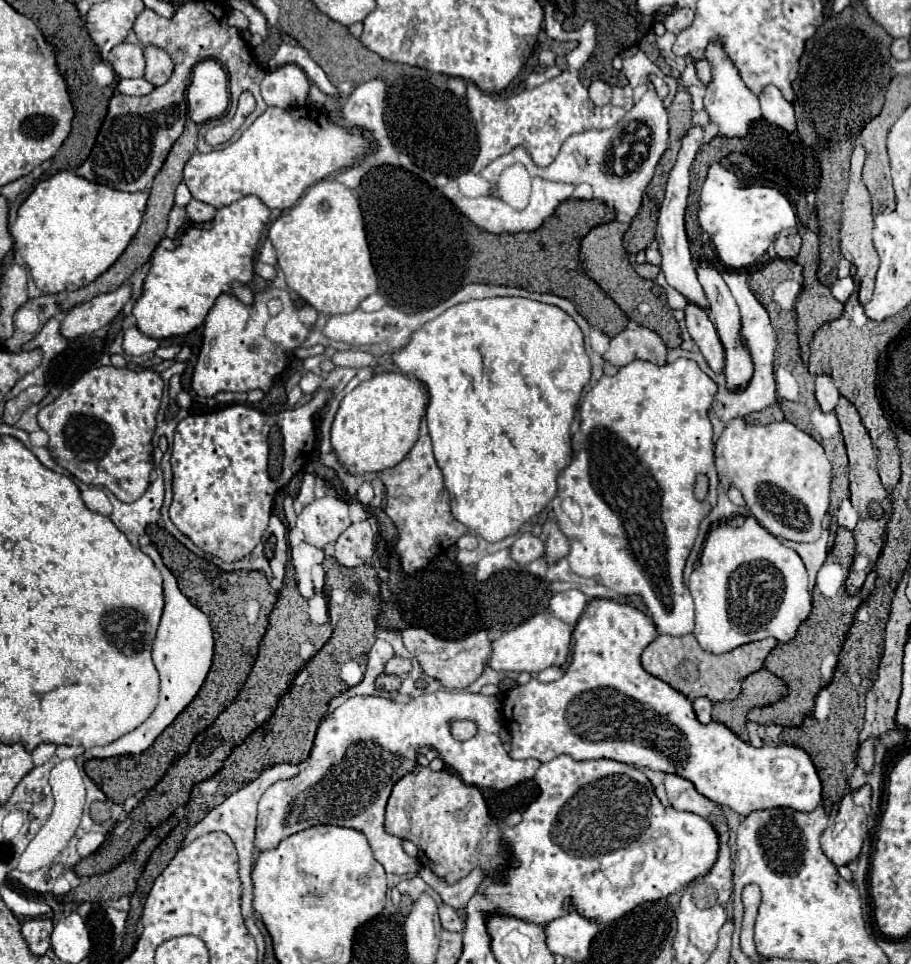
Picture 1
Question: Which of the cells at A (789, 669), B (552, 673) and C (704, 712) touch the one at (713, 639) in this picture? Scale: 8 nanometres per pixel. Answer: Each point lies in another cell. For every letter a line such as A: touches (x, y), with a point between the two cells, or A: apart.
A: touches (801, 622)
B: apart
C: apart

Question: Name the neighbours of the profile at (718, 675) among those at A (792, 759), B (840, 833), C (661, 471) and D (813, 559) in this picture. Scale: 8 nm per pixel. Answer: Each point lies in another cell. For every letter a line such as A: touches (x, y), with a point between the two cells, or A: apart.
A: touches (659, 677)
B: apart
C: touches (675, 635)
D: apart

